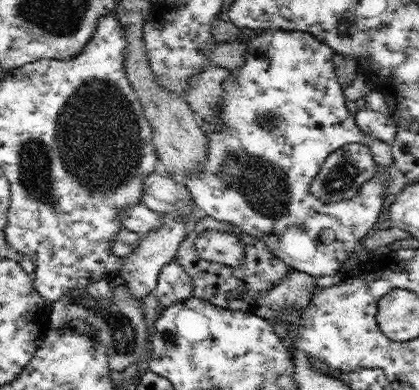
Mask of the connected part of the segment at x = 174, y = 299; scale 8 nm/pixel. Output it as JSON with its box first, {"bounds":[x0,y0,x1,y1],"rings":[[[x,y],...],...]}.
{"bounds":[153,261,193,308],"rings":[[[176,261],[167,263],[158,276],[153,294],[158,297],[160,308],[182,303],[193,296],[193,283],[182,265]]]}

